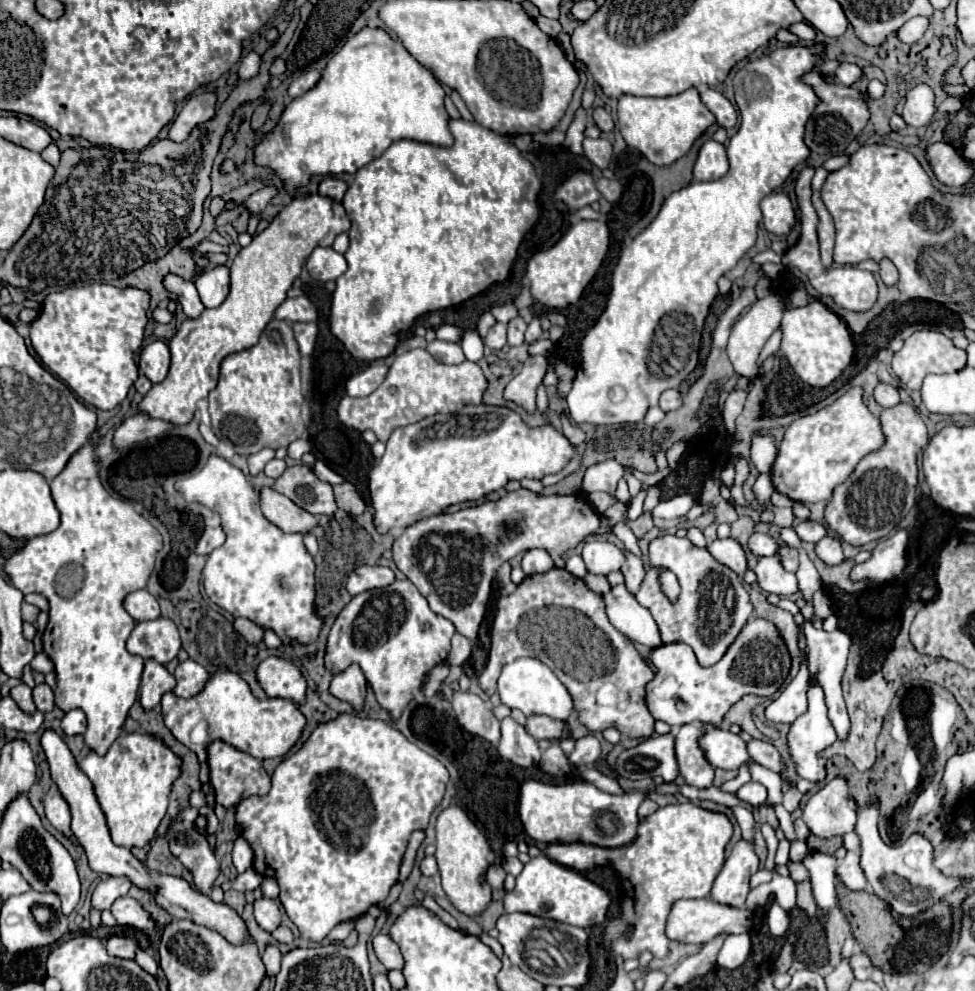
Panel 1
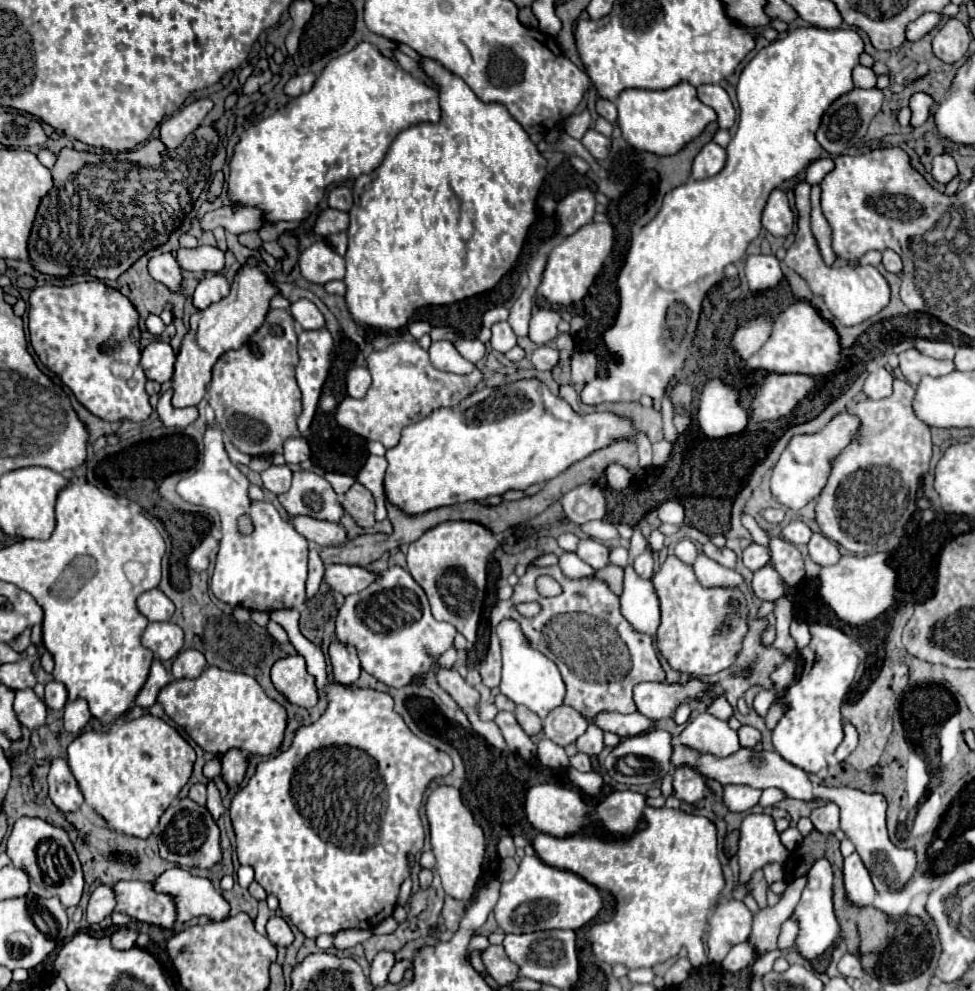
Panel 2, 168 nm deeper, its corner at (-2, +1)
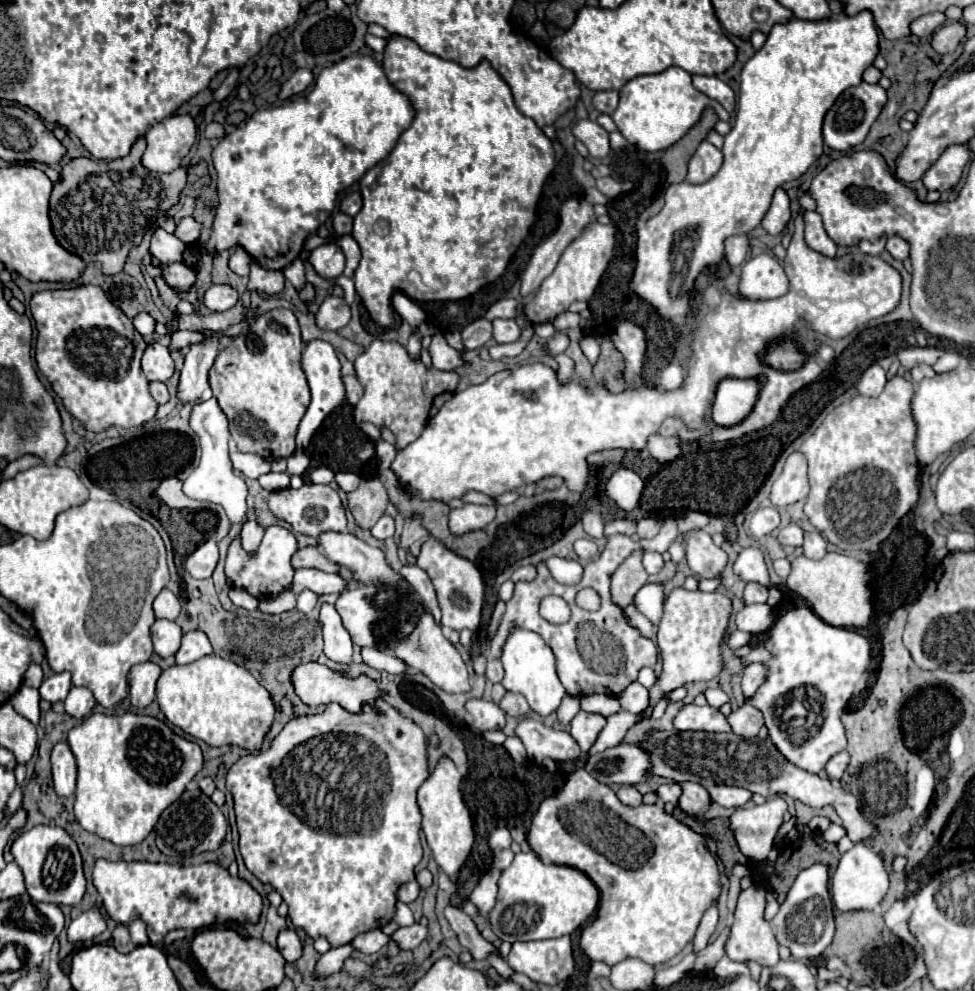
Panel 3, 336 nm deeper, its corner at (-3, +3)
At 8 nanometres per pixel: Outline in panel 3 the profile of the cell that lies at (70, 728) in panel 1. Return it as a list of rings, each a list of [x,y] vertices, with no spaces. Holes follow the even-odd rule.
[[[73,686],[69,690],[69,696],[65,698],[65,712],[71,714],[73,718],[85,718],[93,712],[93,706],[95,706],[95,698],[91,694],[89,688],[77,688]]]

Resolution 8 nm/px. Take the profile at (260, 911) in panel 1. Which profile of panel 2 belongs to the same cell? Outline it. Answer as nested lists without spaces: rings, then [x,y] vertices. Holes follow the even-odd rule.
[[[272,916],[266,924],[266,932],[268,932],[268,940],[276,946],[288,946],[294,940],[294,934],[290,930],[290,926],[284,922],[284,918],[280,916]]]

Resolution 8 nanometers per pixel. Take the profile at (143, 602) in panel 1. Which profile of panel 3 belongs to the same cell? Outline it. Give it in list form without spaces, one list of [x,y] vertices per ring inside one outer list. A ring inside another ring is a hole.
[[[163,588],[161,594],[155,598],[155,616],[157,618],[165,618],[165,620],[175,620],[181,612],[181,604],[177,600],[177,596],[169,590],[169,588]]]

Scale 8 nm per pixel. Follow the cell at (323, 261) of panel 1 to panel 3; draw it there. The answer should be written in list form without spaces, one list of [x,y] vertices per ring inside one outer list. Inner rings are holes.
[[[323,244],[315,248],[309,256],[309,262],[323,278],[337,278],[345,270],[345,256],[337,244]]]

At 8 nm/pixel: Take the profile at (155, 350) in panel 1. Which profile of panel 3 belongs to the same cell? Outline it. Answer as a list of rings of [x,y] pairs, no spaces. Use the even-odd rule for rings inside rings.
[[[155,342],[155,344],[149,344],[145,354],[143,354],[143,372],[147,376],[147,380],[159,380],[159,382],[165,382],[173,376],[175,372],[175,364],[173,364],[173,358],[171,358],[171,352],[167,346]]]

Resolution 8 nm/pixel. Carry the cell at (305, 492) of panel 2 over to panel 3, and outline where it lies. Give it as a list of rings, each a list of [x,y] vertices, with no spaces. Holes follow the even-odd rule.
[[[305,484],[299,490],[285,488],[271,492],[267,498],[267,506],[271,514],[287,522],[295,534],[305,534],[311,538],[319,538],[325,532],[345,532],[347,530],[347,518],[345,518],[345,508],[341,504],[339,494],[331,486],[321,486],[321,484]]]

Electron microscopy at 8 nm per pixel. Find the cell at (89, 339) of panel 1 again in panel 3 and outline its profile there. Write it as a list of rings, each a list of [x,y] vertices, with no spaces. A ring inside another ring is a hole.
[[[87,284],[69,290],[43,290],[31,298],[31,314],[37,324],[35,358],[41,374],[61,398],[65,410],[89,432],[103,432],[111,426],[135,428],[149,422],[157,412],[157,402],[149,394],[149,382],[141,370],[141,356],[147,348],[131,320],[107,300],[99,286]]]

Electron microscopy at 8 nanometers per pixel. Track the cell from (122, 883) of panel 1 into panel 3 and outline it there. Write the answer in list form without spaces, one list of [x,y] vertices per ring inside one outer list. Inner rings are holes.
[[[91,908],[89,912],[83,912],[79,918],[75,918],[69,928],[67,928],[67,940],[73,946],[81,946],[91,942],[91,938],[95,938],[97,934],[101,934],[105,930],[105,920],[101,916],[99,910]]]

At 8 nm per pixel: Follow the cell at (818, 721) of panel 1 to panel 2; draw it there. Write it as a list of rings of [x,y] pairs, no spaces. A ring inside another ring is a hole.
[[[812,624],[812,642],[802,650],[802,674],[794,686],[788,688],[788,712],[772,730],[772,742],[776,752],[790,764],[802,768],[808,774],[818,774],[828,766],[826,758],[838,748],[842,732],[840,704],[847,696],[858,668],[858,656],[852,650],[853,638],[838,628],[826,624]]]

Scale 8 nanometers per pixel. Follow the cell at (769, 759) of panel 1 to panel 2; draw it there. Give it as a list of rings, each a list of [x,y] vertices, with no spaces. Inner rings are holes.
[[[742,726],[738,730],[738,736],[740,736],[740,744],[744,748],[754,748],[762,740],[762,734],[756,728],[752,728],[752,726]]]

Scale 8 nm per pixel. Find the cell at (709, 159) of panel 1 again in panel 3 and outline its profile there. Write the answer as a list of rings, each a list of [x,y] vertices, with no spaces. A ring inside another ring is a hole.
[[[701,142],[701,146],[697,148],[697,152],[693,154],[693,158],[689,162],[687,182],[689,184],[703,184],[703,182],[707,182],[711,176],[717,174],[721,164],[723,164],[721,150],[717,150],[709,142]]]

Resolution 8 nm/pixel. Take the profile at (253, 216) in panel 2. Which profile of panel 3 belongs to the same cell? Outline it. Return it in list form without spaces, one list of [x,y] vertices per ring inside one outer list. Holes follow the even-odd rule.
[[[183,218],[175,228],[175,236],[185,244],[193,244],[201,236],[201,224],[193,218]]]

